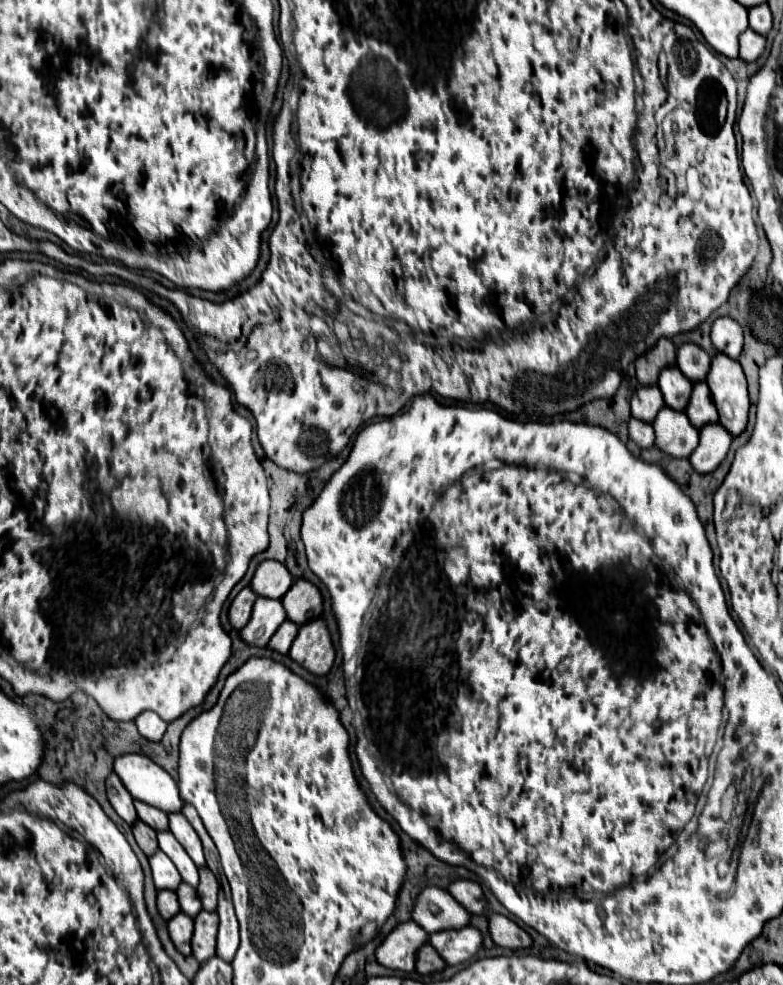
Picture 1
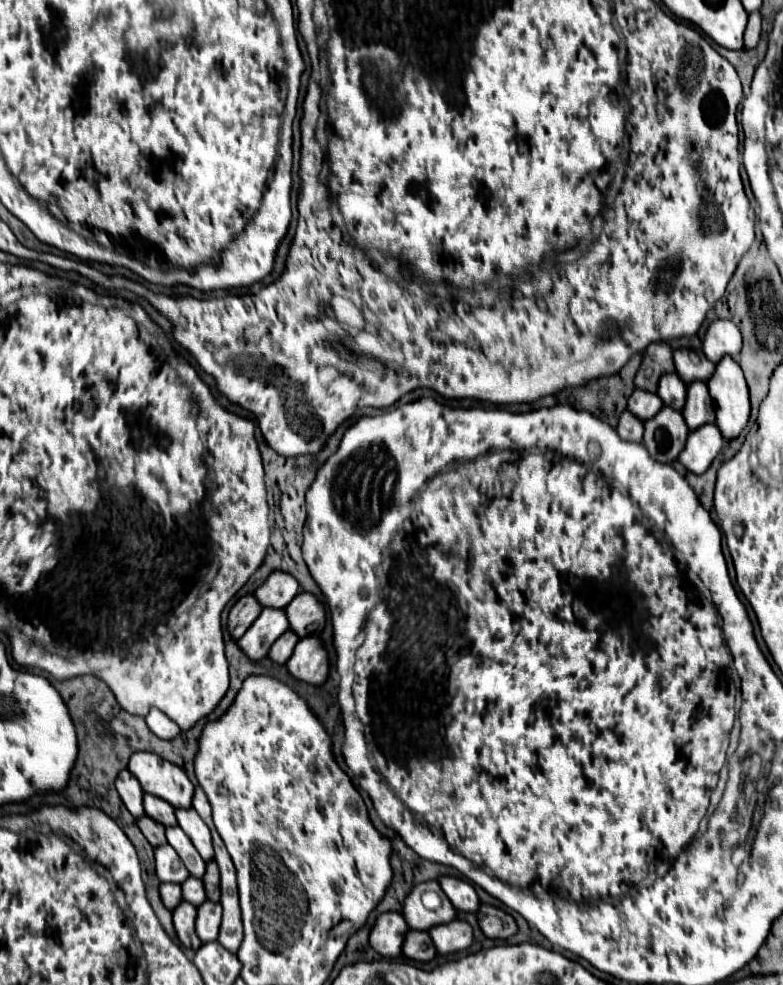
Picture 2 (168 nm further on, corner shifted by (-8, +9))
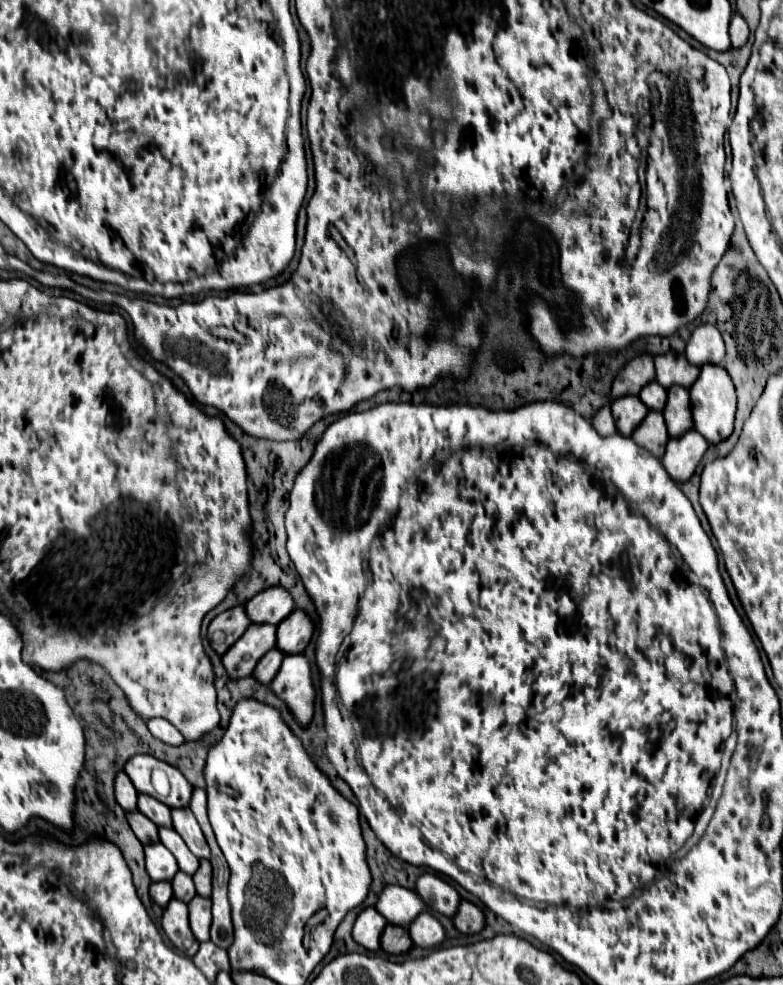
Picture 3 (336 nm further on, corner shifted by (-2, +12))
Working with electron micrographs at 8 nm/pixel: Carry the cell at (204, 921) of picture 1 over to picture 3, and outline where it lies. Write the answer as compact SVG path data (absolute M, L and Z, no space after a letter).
M196 895L190 903L190 929L194 933L194 937L202 943L208 941L208 931L210 931L210 921L212 921L212 913L210 913L210 899L204 899L200 895Z

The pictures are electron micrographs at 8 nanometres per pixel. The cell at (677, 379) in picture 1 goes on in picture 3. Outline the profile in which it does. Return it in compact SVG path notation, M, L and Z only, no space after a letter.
M652 381L652 383L648 383L648 385L640 391L640 399L644 401L644 405L646 405L648 409L662 411L662 409L664 409L664 401L668 399L668 391L666 391L658 381Z

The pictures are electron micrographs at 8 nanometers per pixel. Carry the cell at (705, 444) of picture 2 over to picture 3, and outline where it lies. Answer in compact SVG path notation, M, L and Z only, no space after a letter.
M690 429L688 433L668 441L662 465L676 483L684 483L696 471L696 465L704 457L706 449L708 441L700 433L696 433L696 429Z

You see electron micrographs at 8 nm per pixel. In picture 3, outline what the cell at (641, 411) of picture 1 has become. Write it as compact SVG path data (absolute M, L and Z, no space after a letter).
M628 395L628 397L620 397L612 401L610 409L616 419L618 431L626 437L636 429L636 425L640 425L640 421L648 413L648 409L644 409L644 403L636 395Z

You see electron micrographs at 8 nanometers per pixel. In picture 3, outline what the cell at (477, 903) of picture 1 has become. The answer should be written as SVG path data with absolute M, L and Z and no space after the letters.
M424 873L416 881L416 891L422 895L422 899L428 903L428 907L446 917L454 917L456 909L460 905L460 895L454 885L444 881L436 873Z

